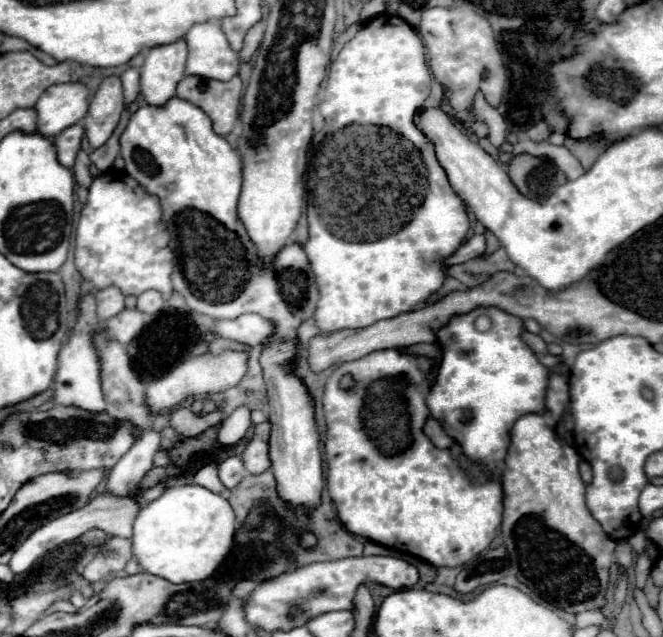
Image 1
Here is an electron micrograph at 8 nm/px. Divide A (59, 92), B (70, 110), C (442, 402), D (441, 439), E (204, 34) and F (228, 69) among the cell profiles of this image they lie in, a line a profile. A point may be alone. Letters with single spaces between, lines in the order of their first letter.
A B
C
D
E F

